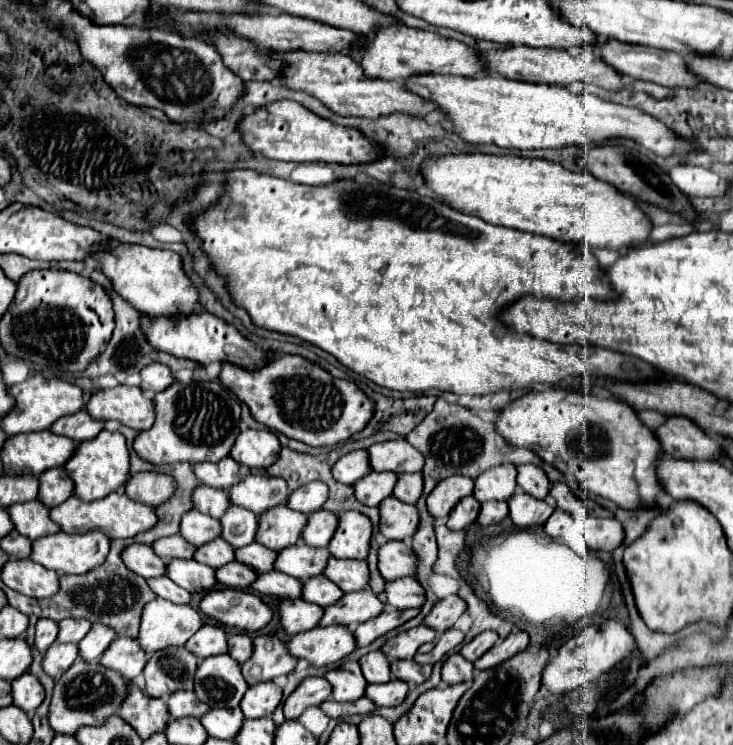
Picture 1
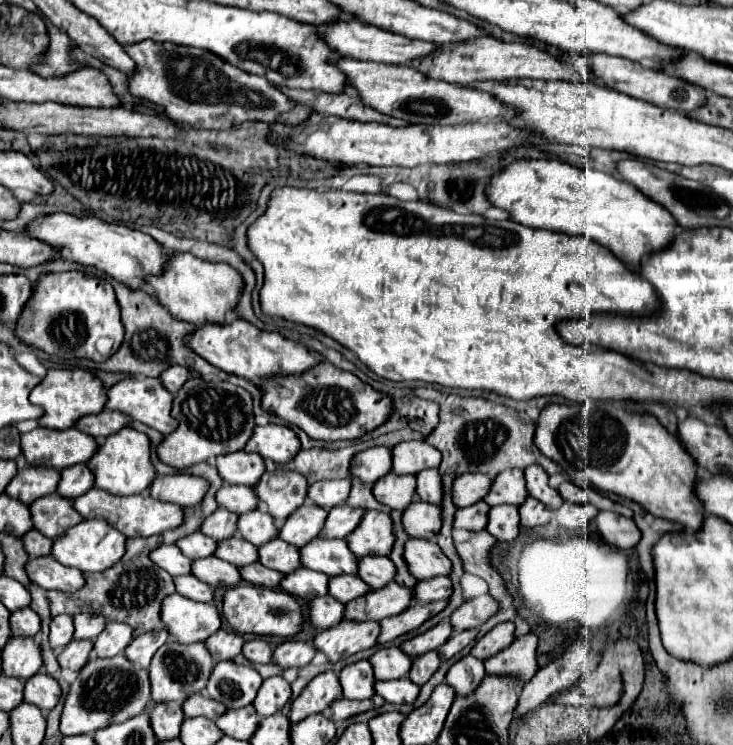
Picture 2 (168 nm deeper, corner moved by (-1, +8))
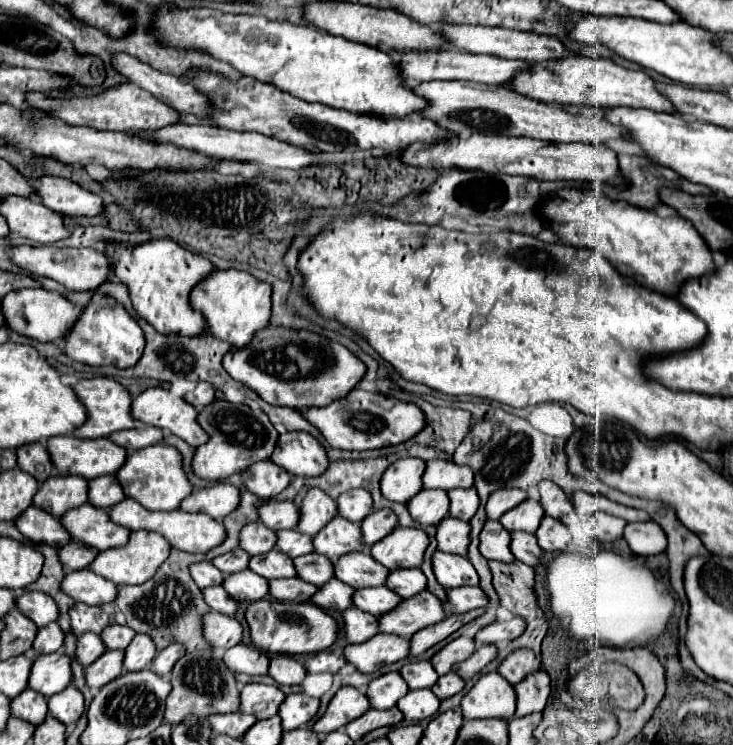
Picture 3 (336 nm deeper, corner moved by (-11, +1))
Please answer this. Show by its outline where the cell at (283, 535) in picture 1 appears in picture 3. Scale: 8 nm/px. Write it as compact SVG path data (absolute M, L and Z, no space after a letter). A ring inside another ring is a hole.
M339 515L315 535L313 545L315 545L315 553L327 555L333 561L337 561L347 553L367 549L367 545L363 545L361 541L361 525L351 523Z

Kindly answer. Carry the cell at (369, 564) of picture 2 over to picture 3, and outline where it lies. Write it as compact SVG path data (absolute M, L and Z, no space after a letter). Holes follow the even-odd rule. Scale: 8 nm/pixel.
M397 569L391 571L387 579L387 587L397 595L401 595L403 599L409 599L421 593L423 589L427 589L427 579L421 569Z

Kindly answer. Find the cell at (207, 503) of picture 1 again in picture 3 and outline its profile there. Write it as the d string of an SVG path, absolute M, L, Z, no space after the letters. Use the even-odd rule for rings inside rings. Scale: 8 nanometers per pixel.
M269 501L259 505L261 523L269 529L295 529L299 521L299 505L293 501Z

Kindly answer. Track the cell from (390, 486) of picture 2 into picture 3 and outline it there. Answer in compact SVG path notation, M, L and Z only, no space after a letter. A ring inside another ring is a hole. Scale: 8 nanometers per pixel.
M423 489L407 503L407 507L411 517L421 525L437 527L439 521L443 521L449 515L447 493L441 489Z

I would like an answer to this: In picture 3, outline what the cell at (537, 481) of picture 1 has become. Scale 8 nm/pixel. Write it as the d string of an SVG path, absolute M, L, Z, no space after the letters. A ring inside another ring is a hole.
M541 481L539 493L541 493L541 505L545 509L545 515L553 519L561 519L573 511L571 499L555 483Z

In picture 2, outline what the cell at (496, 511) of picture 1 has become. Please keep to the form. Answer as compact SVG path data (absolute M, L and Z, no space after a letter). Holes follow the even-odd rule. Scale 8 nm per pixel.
M493 506L489 510L487 530L501 542L511 542L519 534L519 510L517 506Z

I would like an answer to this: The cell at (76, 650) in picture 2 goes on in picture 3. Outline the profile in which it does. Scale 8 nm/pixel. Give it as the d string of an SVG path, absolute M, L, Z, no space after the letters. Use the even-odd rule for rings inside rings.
M105 651L95 663L85 667L87 685L93 691L99 691L107 681L115 681L123 673L123 651Z

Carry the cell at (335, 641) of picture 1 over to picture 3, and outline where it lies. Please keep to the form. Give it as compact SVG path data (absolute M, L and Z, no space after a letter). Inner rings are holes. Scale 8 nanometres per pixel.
M377 633L365 643L347 645L343 651L345 659L353 663L361 673L375 673L381 665L397 663L409 657L409 641L387 633Z

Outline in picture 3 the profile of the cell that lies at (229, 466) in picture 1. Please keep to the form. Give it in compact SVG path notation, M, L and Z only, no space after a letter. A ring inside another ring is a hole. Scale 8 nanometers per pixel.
M273 461L253 463L249 469L241 473L245 487L255 493L259 499L273 499L281 491L285 491L293 479L291 473L275 465Z

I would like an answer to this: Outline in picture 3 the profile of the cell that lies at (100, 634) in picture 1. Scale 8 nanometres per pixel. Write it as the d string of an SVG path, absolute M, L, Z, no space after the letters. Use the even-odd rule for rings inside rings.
M135 635L131 645L125 649L125 669L127 671L141 671L151 665L155 659L155 643L147 635Z

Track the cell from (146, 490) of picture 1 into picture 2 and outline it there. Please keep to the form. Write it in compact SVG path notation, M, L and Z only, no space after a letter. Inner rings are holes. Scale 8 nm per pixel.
M173 474L173 476L157 476L151 486L149 494L151 498L157 498L161 502L173 502L179 506L193 506L199 504L205 490L207 482L203 478L191 476L191 474Z

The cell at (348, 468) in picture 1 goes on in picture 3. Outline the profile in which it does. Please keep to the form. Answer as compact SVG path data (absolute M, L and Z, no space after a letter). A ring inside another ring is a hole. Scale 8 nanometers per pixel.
M415 457L395 461L381 479L383 495L395 503L407 503L411 497L423 491L423 469L425 461Z

